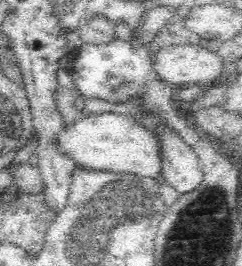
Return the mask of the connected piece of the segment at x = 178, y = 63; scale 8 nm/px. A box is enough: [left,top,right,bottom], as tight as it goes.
[152,44,224,87]

